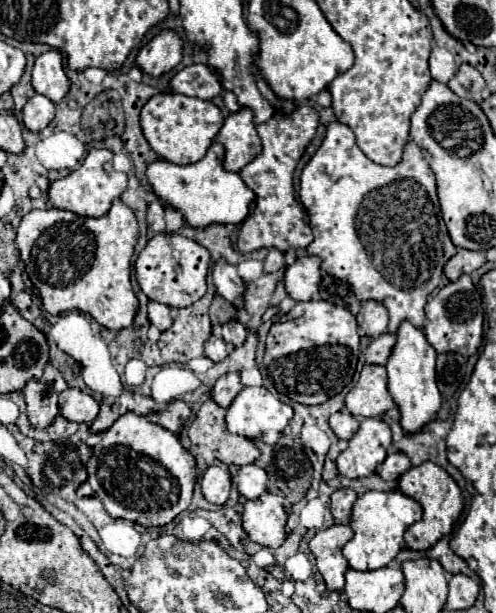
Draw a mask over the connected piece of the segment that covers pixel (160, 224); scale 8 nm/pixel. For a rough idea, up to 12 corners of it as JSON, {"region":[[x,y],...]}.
{"region":[[160,200],[148,206],[148,226],[152,232],[164,230],[164,206]]}

